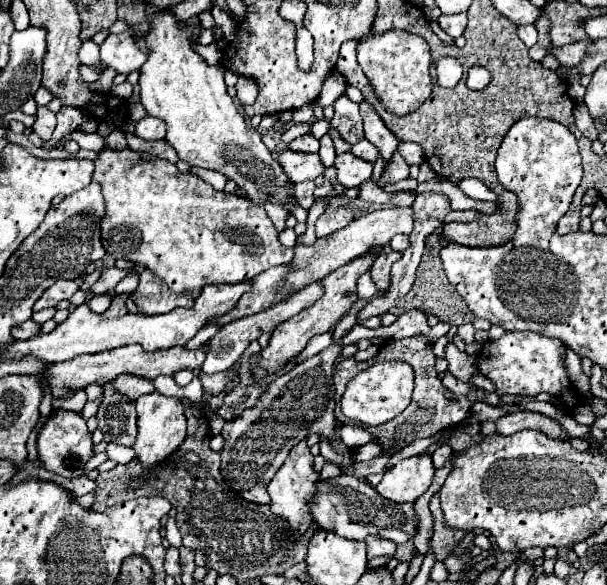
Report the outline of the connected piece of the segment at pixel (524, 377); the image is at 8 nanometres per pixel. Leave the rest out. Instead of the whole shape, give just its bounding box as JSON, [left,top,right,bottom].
[477,331,574,404]

